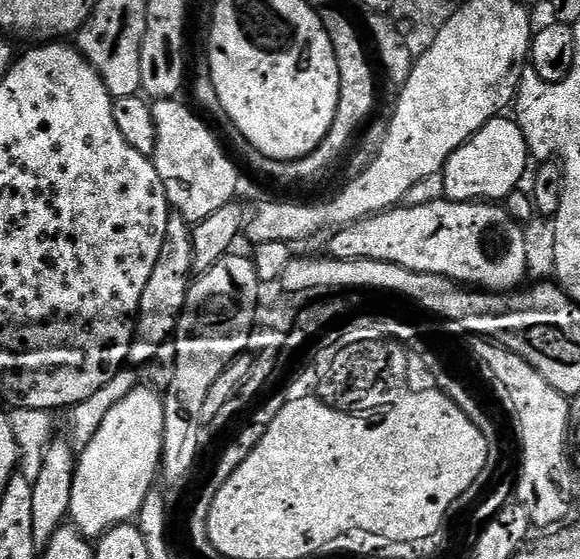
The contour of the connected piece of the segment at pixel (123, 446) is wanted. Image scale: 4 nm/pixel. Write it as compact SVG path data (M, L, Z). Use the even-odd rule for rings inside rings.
M136 385L125 397L121 397L121 401L117 401L117 405L113 405L113 409L109 409L109 413L105 413L101 429L97 429L97 433L93 433L93 437L78 452L69 519L88 540L98 540L110 527L134 520L138 516L145 497L156 486L157 476L161 471L164 429L162 394L149 387Z

